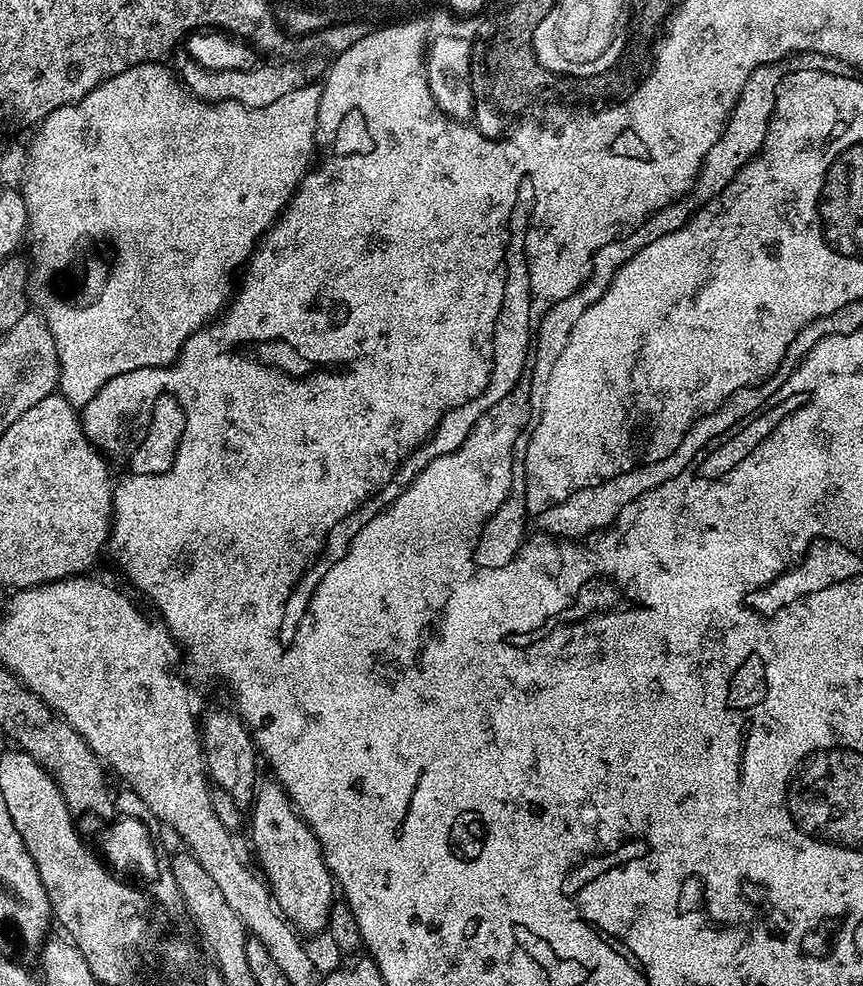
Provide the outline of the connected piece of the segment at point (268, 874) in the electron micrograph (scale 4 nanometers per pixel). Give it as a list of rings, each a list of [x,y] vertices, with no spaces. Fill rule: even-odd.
[[[275,779],[261,783],[256,789],[256,798],[250,805],[252,811],[252,844],[256,847],[256,856],[260,859],[259,871],[262,873],[267,885],[272,890],[276,905],[280,907],[284,917],[297,932],[305,937],[312,938],[323,933],[328,926],[329,912],[334,901],[334,881],[329,872],[320,843],[312,827],[305,820],[300,819],[300,813],[292,805],[292,800],[285,794],[283,786]]]

